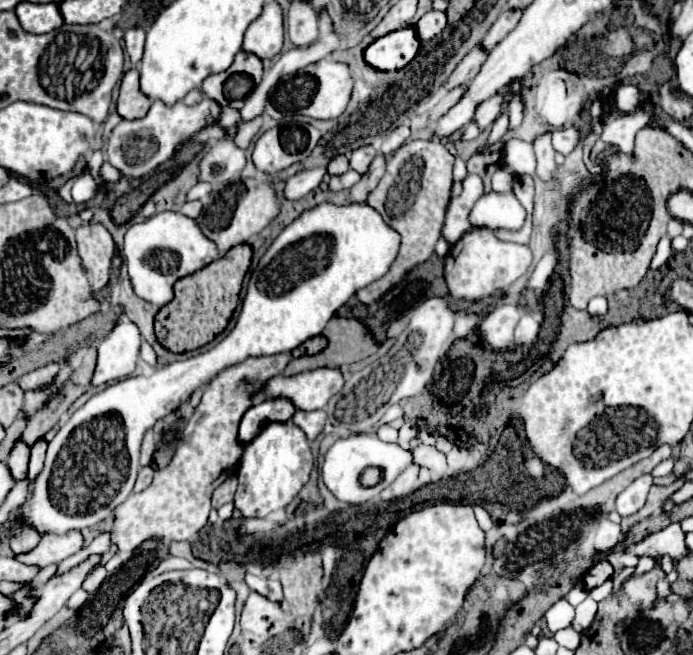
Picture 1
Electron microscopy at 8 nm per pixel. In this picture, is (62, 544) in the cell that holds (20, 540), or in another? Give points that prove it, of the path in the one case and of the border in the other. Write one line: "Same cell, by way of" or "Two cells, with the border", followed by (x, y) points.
Two cells, with the border (16, 556), (22, 555), (23, 553), (30, 553), (31, 551), (33, 551), (33, 549), (37, 547), (38, 542), (41, 540), (41, 536)

